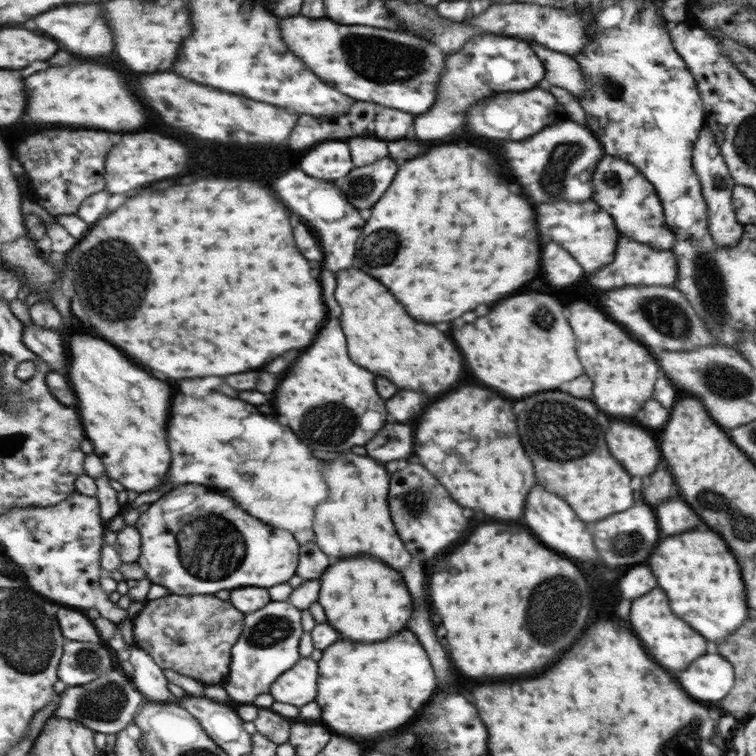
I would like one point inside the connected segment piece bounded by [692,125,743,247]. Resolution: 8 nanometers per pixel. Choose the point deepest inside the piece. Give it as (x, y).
(716, 183)

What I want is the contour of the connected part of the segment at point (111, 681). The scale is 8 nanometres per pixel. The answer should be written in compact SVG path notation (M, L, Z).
M113 669L90 684L66 688L61 694L61 702L52 718L77 720L91 730L102 732L106 736L117 735L134 721L146 701L145 695L136 688L132 677Z

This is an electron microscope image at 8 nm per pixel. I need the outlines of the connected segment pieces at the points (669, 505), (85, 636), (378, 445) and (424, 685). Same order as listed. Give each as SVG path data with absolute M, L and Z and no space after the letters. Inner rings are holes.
M675 498L665 504L659 504L655 509L657 509L657 518L661 518L661 532L665 532L665 536L681 534L701 524L701 520L693 514L693 510L687 508L685 502Z
M62 606L59 609L58 619L64 637L68 641L89 642L91 644L104 642L94 626L94 622L87 618L82 610Z
M385 424L385 430L377 434L377 438L369 440L369 446L363 446L369 458L377 458L377 462L403 460L413 454L411 430L403 424ZM389 432L395 432L395 438L389 438Z
M411 632L373 644L340 638L318 660L316 702L321 722L341 736L373 736L405 724L437 688L433 668Z

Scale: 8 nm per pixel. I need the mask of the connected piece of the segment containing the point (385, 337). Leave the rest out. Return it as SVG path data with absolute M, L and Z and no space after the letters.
M343 270L335 280L335 300L341 308L339 318L341 326L345 326L345 338L349 338L353 362L361 362L365 370L373 370L373 374L387 378L399 390L439 396L457 386L463 364L445 334L429 324L411 320L385 288L361 270Z

